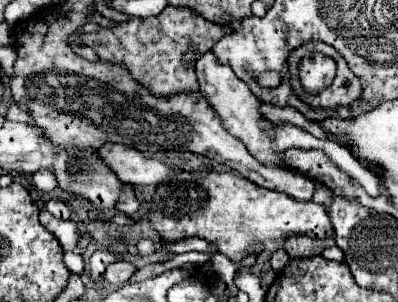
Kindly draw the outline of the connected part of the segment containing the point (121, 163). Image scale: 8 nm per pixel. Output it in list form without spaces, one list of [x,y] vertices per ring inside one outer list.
[[[105,143],[97,149],[97,157],[103,159],[103,163],[125,185],[159,185],[173,175],[169,165],[157,159],[147,159],[139,151],[133,151],[133,147],[125,145]]]

